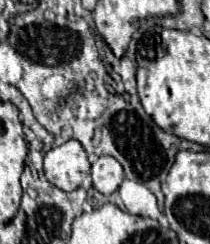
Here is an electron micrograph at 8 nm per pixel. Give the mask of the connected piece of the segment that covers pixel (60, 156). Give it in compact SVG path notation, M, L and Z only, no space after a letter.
M70 139L64 145L50 149L44 157L44 173L48 175L48 181L62 191L78 189L88 171L90 165L86 151L76 139Z

